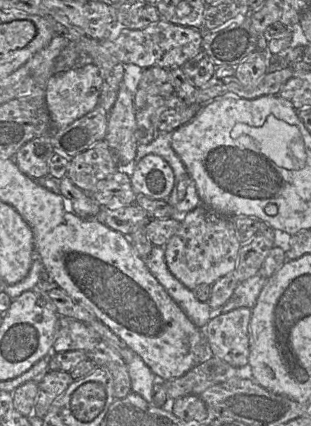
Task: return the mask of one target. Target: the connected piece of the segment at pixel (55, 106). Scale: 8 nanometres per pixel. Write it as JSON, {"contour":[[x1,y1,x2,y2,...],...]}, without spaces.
{"contour":[[87,61,82,65,54,73,45,89,46,105,56,127,65,127,92,111,100,102,102,79,96,65]]}

